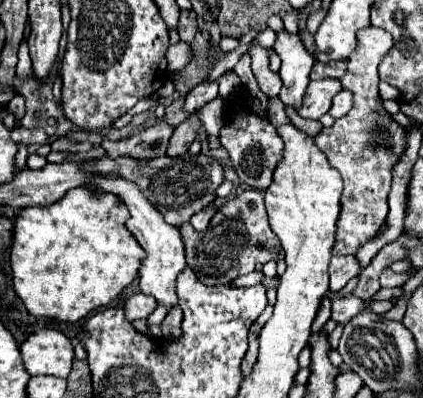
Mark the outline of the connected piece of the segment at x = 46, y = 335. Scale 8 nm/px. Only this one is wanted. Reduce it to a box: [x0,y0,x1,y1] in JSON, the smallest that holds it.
[20,329,74,379]

